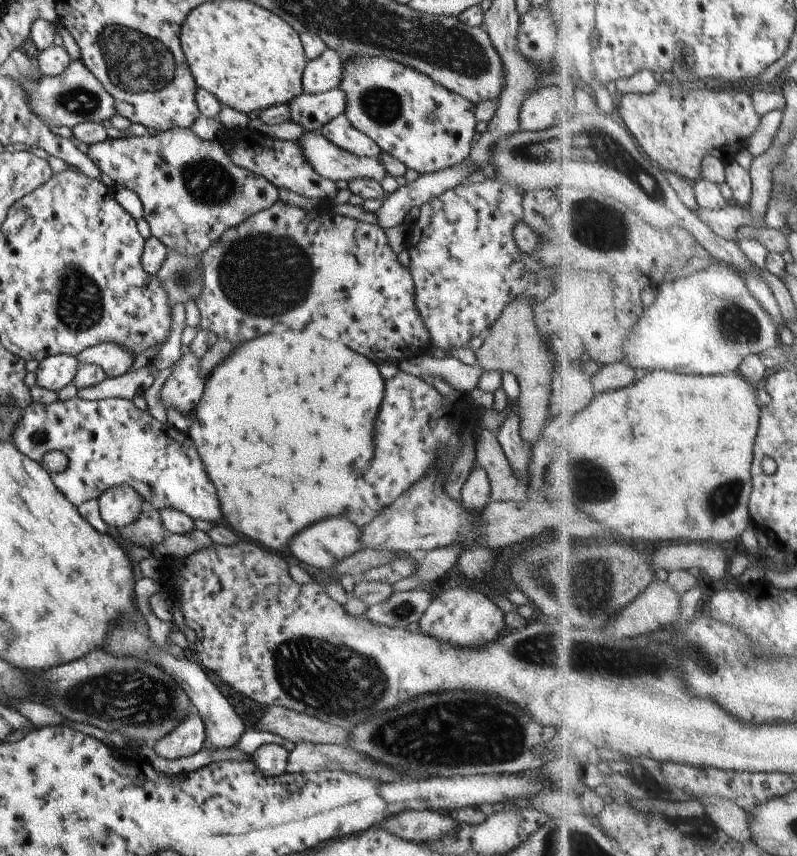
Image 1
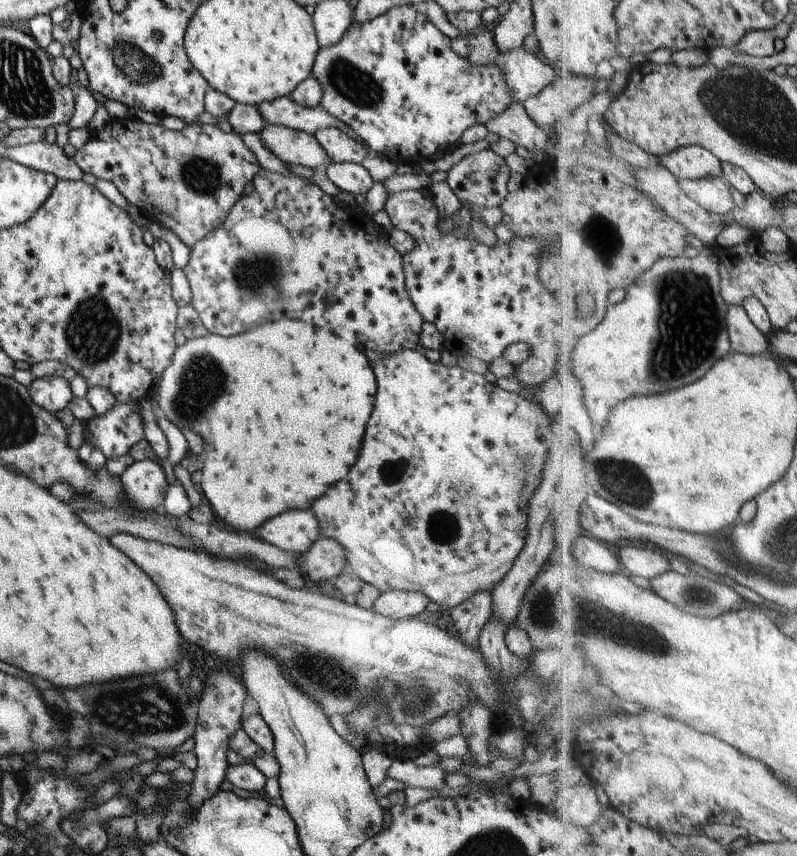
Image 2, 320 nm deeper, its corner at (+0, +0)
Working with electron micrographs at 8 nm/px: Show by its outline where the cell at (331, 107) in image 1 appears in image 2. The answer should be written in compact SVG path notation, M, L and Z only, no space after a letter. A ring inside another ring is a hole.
M279 97L270 101L259 101L259 104L253 105L261 115L265 123L272 125L292 128L296 131L303 131L307 134L313 135L316 130L325 127L338 128L339 130L346 130L346 126L328 115L320 106L307 108L295 104L289 97Z

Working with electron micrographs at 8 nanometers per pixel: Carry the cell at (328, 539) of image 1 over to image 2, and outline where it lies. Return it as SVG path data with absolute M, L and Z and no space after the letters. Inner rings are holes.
M287 510L263 522L257 536L270 545L292 554L300 555L317 538L316 518L309 510Z

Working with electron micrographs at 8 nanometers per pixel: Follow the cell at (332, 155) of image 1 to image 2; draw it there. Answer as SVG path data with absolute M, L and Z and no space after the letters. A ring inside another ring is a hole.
M265 123L255 134L283 164L297 164L316 172L319 165L329 162L314 136L306 132Z

